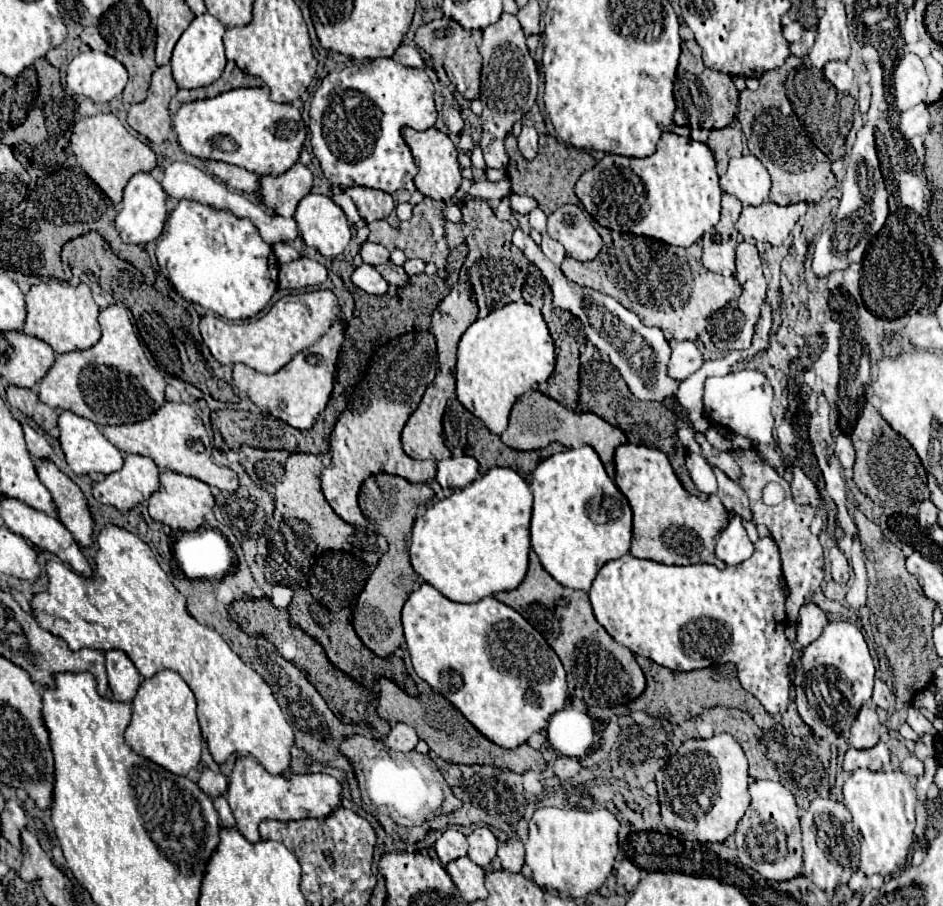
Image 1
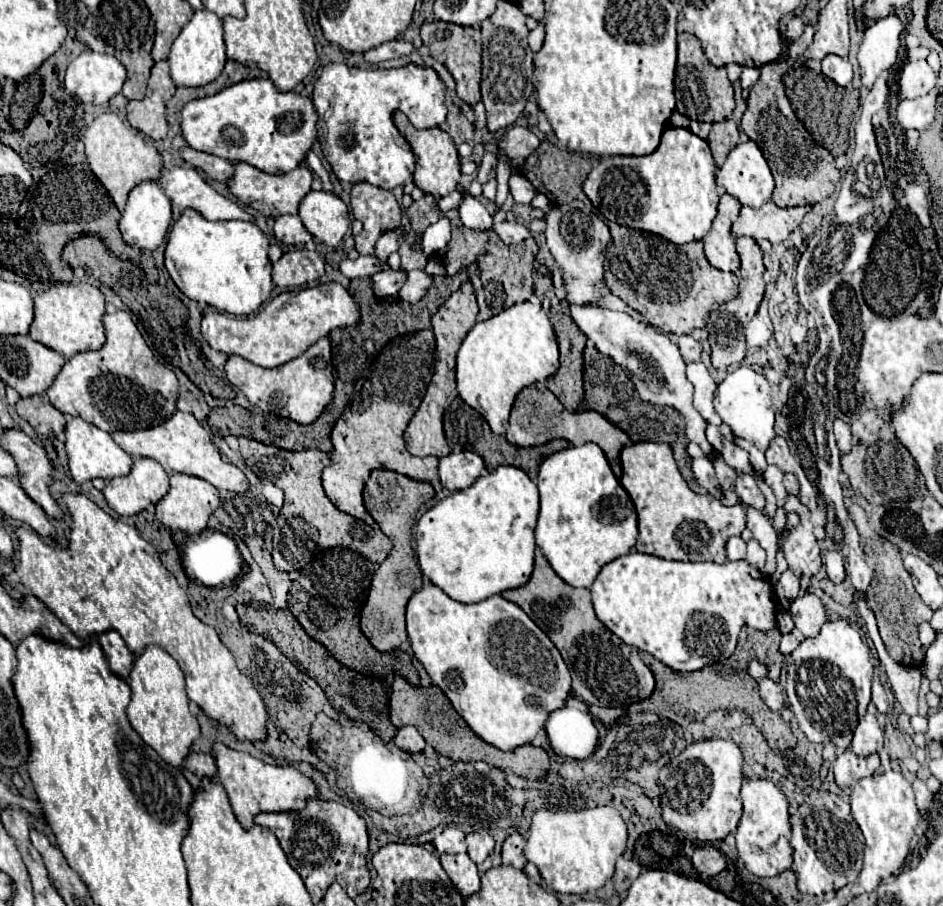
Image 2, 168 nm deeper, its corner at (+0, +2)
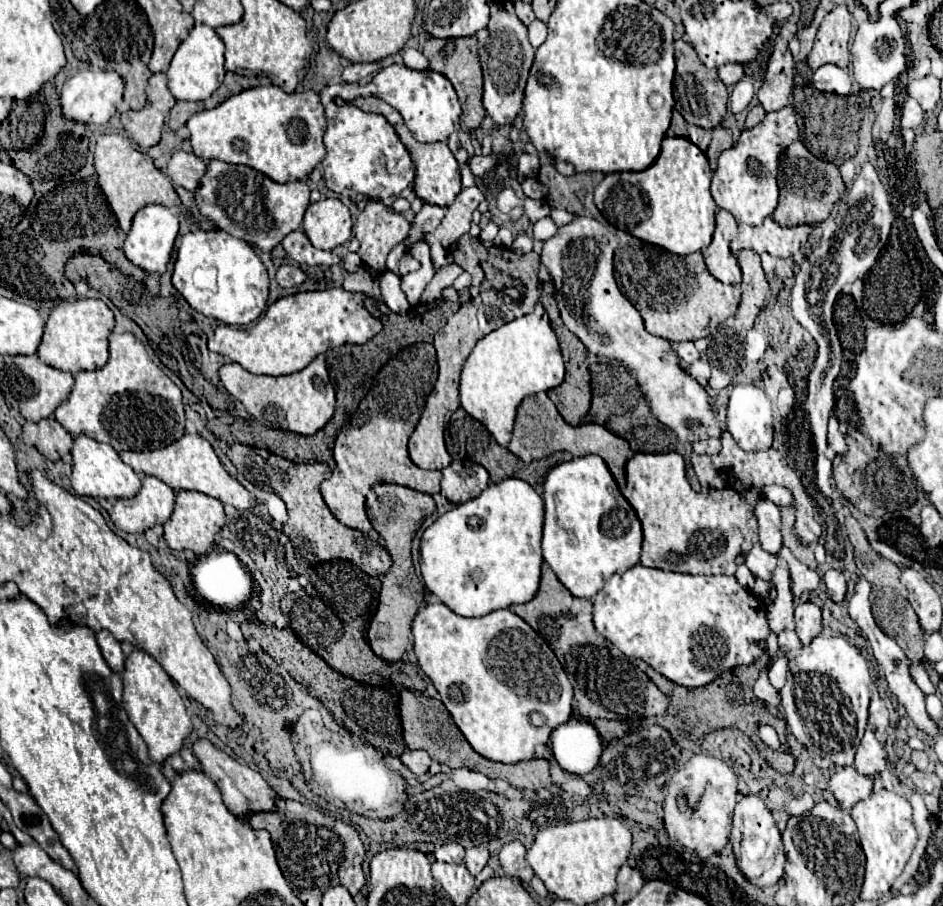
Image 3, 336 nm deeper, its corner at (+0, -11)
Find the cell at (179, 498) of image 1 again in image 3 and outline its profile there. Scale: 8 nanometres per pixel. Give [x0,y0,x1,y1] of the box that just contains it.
[165,491,225,555]

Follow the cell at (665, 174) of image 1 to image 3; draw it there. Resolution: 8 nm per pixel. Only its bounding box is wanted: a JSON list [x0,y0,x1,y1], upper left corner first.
[595,137,717,255]

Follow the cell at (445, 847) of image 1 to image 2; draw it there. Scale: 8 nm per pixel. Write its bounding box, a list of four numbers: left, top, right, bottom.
[433,826,467,854]

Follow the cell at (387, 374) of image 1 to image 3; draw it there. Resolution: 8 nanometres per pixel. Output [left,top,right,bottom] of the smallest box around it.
[321,343,441,545]

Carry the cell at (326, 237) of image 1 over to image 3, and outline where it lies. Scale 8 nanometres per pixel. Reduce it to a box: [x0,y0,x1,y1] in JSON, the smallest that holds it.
[303,199,351,251]

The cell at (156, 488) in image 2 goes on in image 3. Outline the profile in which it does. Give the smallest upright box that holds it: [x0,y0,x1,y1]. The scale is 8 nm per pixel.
[111,477,175,533]

